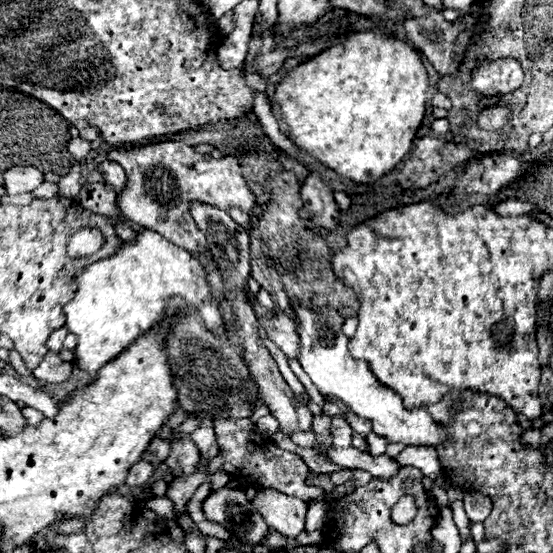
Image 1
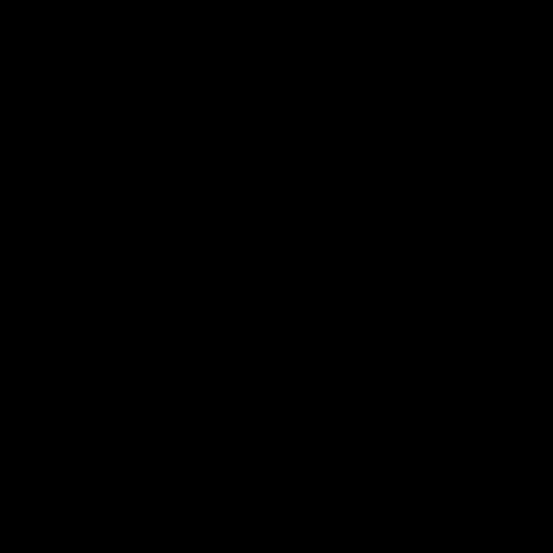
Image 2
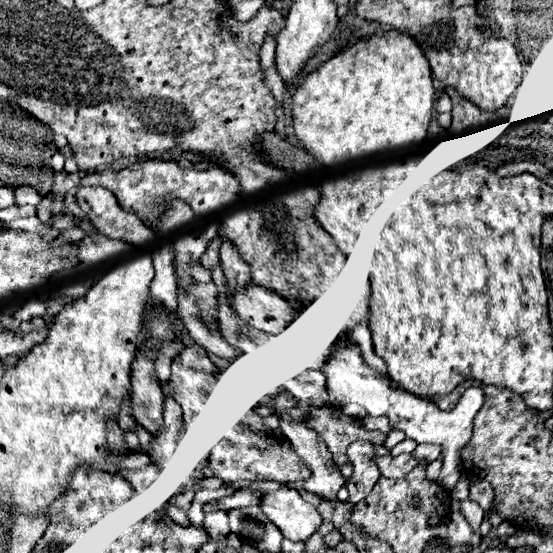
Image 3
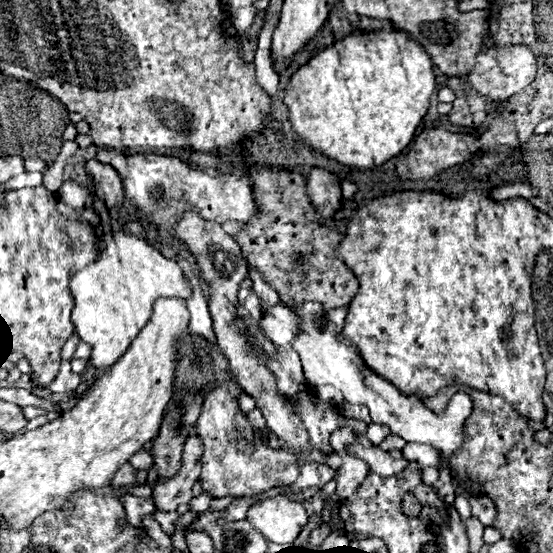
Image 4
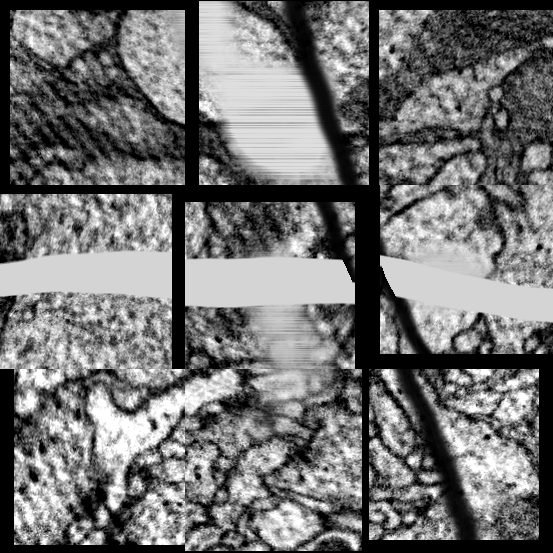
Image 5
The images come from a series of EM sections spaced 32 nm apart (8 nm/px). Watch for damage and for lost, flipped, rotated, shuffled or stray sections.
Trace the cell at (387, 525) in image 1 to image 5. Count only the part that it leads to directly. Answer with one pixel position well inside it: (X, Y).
(159, 526)

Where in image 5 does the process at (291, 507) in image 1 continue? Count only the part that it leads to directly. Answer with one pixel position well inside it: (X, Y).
(284, 529)

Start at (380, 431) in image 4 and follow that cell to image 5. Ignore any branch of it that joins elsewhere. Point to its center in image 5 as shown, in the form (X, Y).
(183, 434)

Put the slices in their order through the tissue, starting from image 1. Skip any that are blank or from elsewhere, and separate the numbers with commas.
1, 4, 3, 5

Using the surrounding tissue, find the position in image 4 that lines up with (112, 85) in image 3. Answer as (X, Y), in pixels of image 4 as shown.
(130, 76)

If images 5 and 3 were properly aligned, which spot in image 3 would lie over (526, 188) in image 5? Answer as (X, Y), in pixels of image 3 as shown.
(37, 240)

